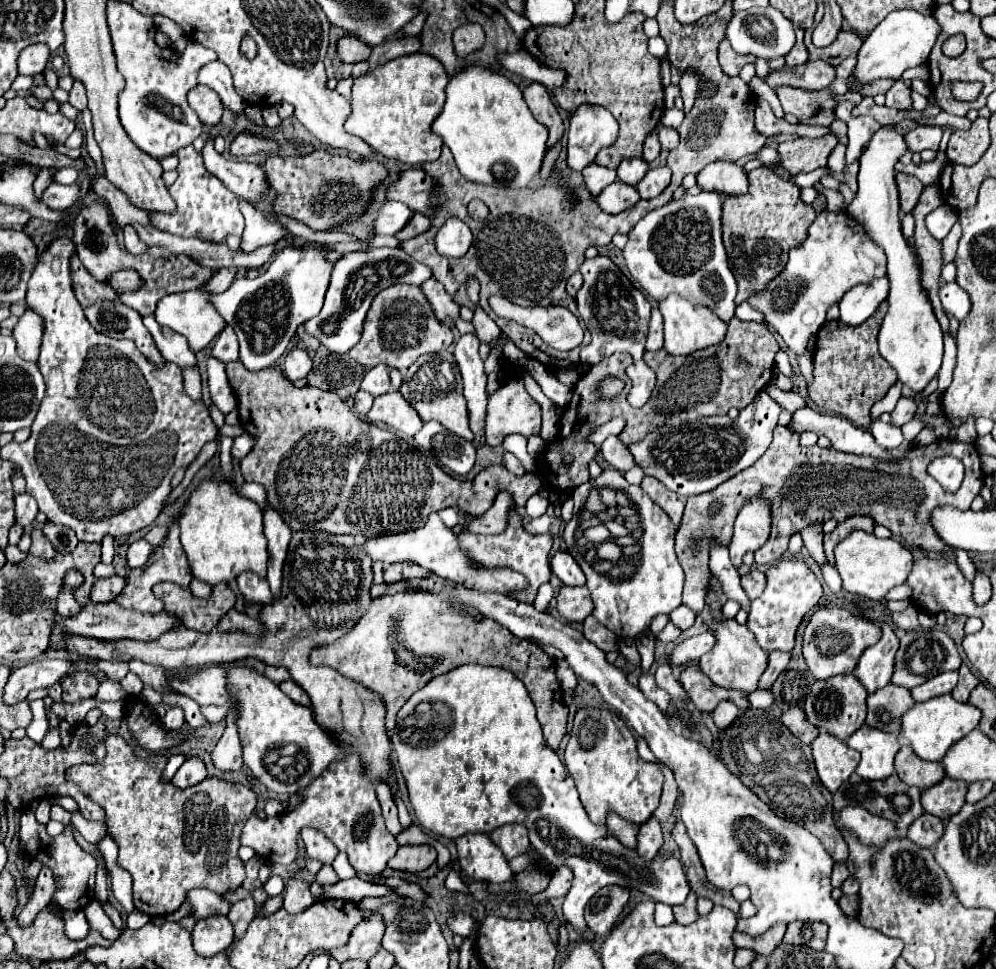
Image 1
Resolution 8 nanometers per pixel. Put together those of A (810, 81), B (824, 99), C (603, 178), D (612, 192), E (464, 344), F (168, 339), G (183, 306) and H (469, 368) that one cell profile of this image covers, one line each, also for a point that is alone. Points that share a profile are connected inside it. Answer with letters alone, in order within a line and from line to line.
A
B
C
D
E H
F
G

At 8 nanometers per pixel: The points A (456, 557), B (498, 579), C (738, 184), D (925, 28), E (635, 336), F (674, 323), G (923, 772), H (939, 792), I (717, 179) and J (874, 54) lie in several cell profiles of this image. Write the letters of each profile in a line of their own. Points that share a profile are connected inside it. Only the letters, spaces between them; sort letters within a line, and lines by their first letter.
A B
C I
D J
E
F
G
H

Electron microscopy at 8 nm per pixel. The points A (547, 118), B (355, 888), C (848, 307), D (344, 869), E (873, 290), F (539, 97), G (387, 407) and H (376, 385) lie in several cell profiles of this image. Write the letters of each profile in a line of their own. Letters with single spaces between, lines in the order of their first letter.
A F
B
C E
D
G
H

